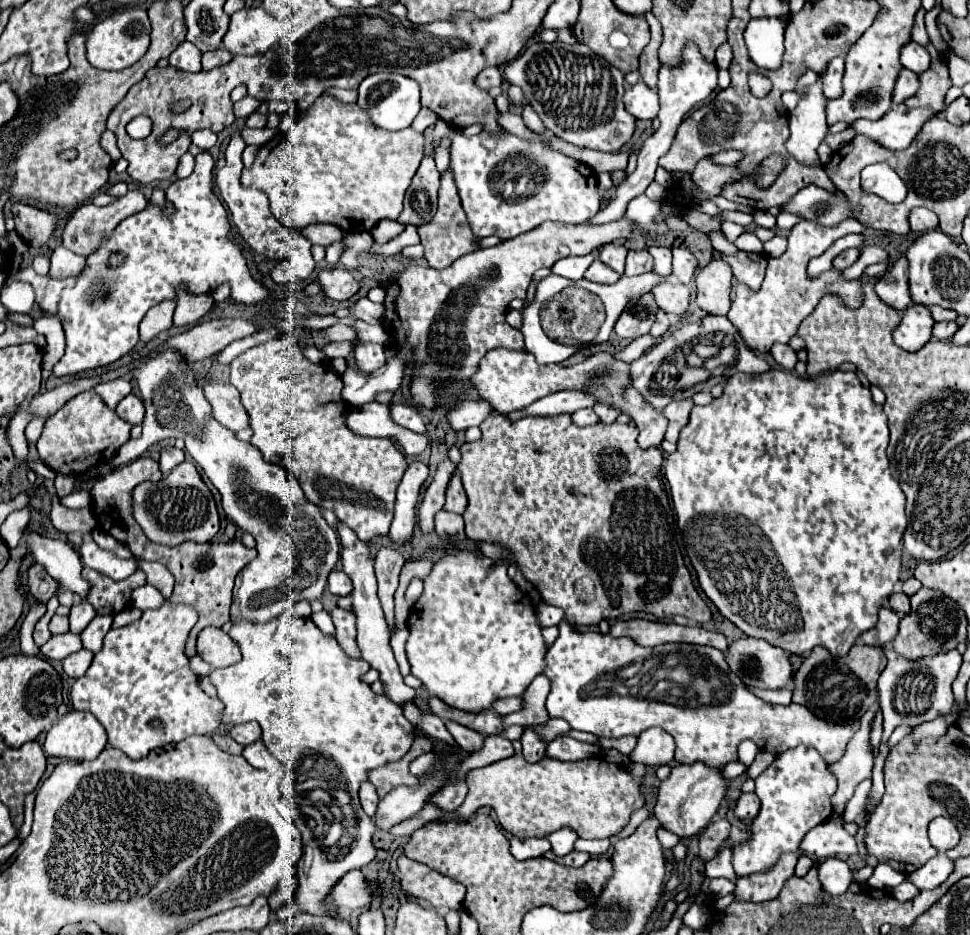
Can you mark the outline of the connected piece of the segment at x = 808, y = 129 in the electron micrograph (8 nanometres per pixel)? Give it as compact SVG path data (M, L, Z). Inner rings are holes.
M817 80L813 86L805 86L801 90L801 98L789 114L791 138L787 140L787 150L803 164L821 164L815 150L827 134L825 106L827 98L823 96L823 84Z

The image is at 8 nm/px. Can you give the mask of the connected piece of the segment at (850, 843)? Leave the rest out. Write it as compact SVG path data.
M837 816L827 824L815 826L811 832L807 832L799 849L803 854L815 858L815 860L825 860L825 858L837 856L837 854L859 856L855 838L851 834L847 834L847 830L843 826L845 826L843 816Z

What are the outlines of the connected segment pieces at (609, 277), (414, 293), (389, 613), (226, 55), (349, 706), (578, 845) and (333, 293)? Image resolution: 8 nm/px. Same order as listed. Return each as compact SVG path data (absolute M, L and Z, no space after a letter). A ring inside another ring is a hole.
M599 258L593 260L593 264L587 268L585 278L597 284L615 284L619 280L619 274L615 270L611 270L609 266L605 266Z
M627 218L603 226L567 226L547 222L531 232L505 240L499 246L461 256L445 270L433 270L409 262L387 288L385 316L391 322L389 334L397 340L397 344L413 350L413 400L425 408L433 408L439 404L435 382L467 380L475 374L485 352L493 348L525 350L523 334L505 322L505 314L513 298L525 300L527 286L539 268L551 268L561 258L585 256L597 252L609 242L631 240L631 236L641 236L649 242L661 238L659 232L641 232L637 224ZM393 320L395 328L391 328Z
M381 548L375 558L375 576L379 582L379 600L381 608L385 612L385 620L389 626L391 636L395 634L395 604L393 604L393 594L399 584L399 572L401 566L405 564L405 558L401 552L391 550L391 548Z
M219 48L219 50L213 50L213 52L205 52L203 58L201 58L201 64L203 64L203 70L211 70L211 68L217 68L217 66L223 66L231 60L231 52L227 52L225 48Z
M287 610L287 612L283 612L279 618L273 618L273 620L265 622L265 624L255 624L255 622L249 622L249 620L239 620L239 622L233 622L233 626L231 626L231 630L229 630L229 636L231 636L231 638L239 644L239 648L241 648L241 652L243 652L243 660L241 660L241 662L237 662L237 664L233 664L233 666L229 666L229 668L215 670L209 678L211 678L211 682L217 686L217 696L219 696L219 700L225 704L223 724L225 724L225 726L235 726L235 724L241 724L241 722L257 720L257 722L261 724L261 728L263 728L263 744L265 744L265 748L267 748L267 750L269 750L269 752L271 752L271 754L273 754L273 756L275 756L281 764L286 766L287 772L276 772L276 786L269 786L269 788L273 788L273 790L277 788L277 790L281 792L281 800L279 800L279 812L281 812L281 816L283 816L283 818L287 818L287 820L293 820L293 824L295 820L301 820L301 812L295 800L297 774L294 771L298 768L303 756L312 753L321 754L321 756L325 756L325 758L333 760L333 762L339 766L340 772L345 778L346 786L348 787L349 794L351 795L351 805L357 818L357 836L355 840L353 840L353 844L349 846L349 852L347 852L345 856L339 856L337 860L327 860L327 852L325 852L325 848L321 848L321 846L317 844L317 840L315 840L311 834L305 834L305 840L303 840L303 844L305 844L305 846L303 846L303 855L297 864L298 889L296 892L296 904L298 905L300 912L317 916L329 914L335 918L343 918L335 906L323 904L321 902L327 897L333 886L337 884L341 878L343 878L343 874L347 874L347 872L351 872L351 870L359 870L361 866L369 864L369 862L377 856L377 850L375 850L375 846L373 846L373 842L371 842L373 832L376 831L377 827L374 818L367 816L361 807L358 796L359 786L361 786L361 782L365 782L365 780L369 778L369 770L379 768L379 766L383 766L383 764L389 764L389 762L393 762L393 760L399 760L399 758L401 758L401 756L403 756L403 754L411 748L411 744L413 744L413 740L415 740L415 726L413 726L413 724L411 724L411 722L403 716L403 712L401 712L401 708L399 708L397 704L393 704L391 700L387 700L387 698L385 698L385 696L381 696L381 694L373 694L373 692L371 692L371 688L369 688L369 684L363 684L363 682L361 682L361 674L365 674L365 672L369 670L369 664L367 664L365 660L361 660L361 658L359 658L359 660L357 660L357 658L349 658L349 656L347 656L347 654L339 648L339 644L337 644L337 640L335 640L335 638L321 634L321 630L313 624L313 620L311 620L311 618L299 618L297 614L293 614L291 610Z
M579 838L579 840L575 842L575 850L587 852L587 854L591 854L591 856L601 856L601 854L605 854L605 852L609 850L609 846L611 846L611 840L609 840L609 838L603 838L603 840L583 840L583 838Z
M325 268L319 274L319 282L323 286L323 292L337 302L349 300L359 292L359 280L343 268Z

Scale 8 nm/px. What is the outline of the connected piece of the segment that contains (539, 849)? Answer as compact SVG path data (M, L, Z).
M511 838L511 854L521 862L531 860L531 858L539 858L547 850L551 850L551 844L547 838L527 838L527 840Z

